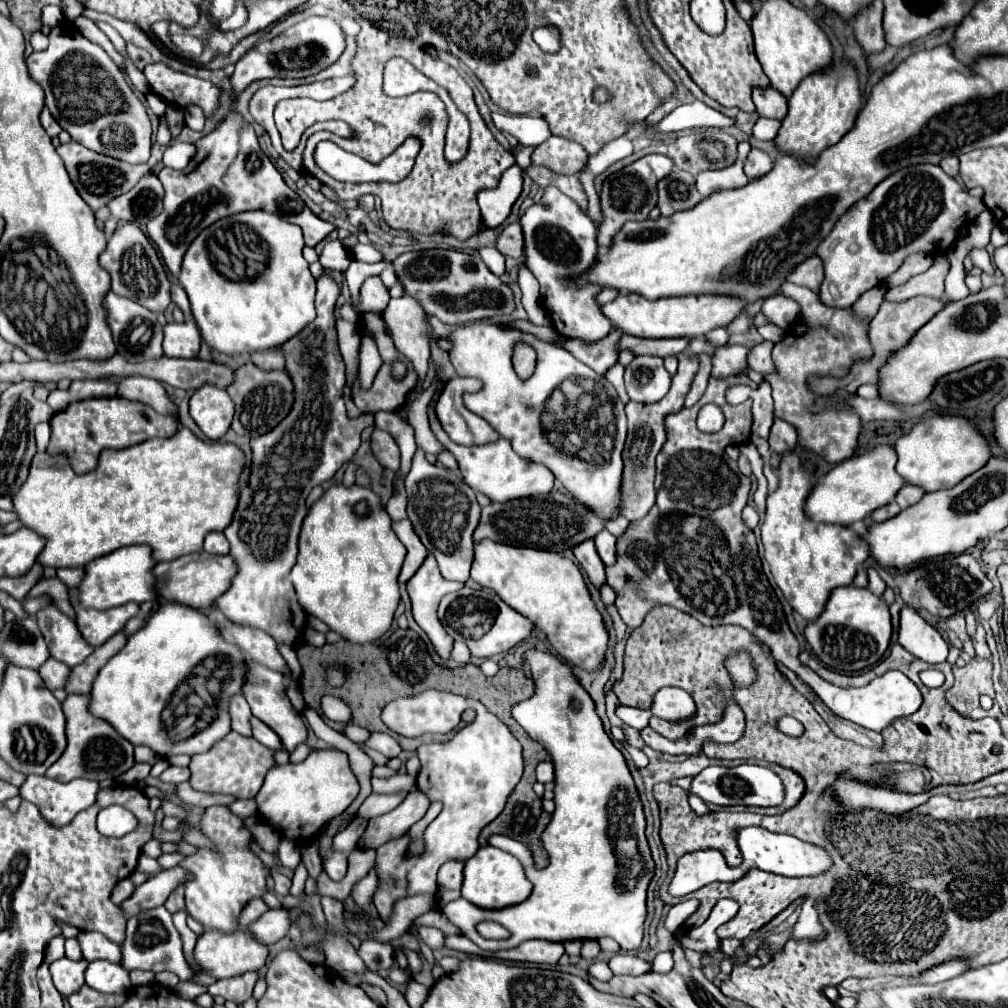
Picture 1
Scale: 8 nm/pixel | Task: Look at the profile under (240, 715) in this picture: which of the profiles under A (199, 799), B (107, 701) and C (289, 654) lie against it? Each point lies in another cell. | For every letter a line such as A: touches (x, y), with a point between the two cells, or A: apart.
A: apart
B: touches (229, 711)
C: apart

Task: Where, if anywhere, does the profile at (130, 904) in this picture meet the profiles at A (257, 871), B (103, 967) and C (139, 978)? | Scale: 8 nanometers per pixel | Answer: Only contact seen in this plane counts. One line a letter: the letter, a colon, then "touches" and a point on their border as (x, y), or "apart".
A: touches (189, 872)
B: apart
C: apart

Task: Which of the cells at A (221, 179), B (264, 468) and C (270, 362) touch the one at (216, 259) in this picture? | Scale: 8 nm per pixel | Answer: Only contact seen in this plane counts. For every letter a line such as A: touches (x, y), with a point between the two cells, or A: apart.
A: touches (242, 212)
B: touches (306, 324)
C: touches (261, 350)

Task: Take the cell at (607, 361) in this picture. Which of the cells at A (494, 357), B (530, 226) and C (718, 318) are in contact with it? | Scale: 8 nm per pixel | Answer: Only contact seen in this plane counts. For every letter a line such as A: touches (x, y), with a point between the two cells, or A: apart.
A: touches (581, 361)
B: touches (591, 341)
C: touches (620, 328)

